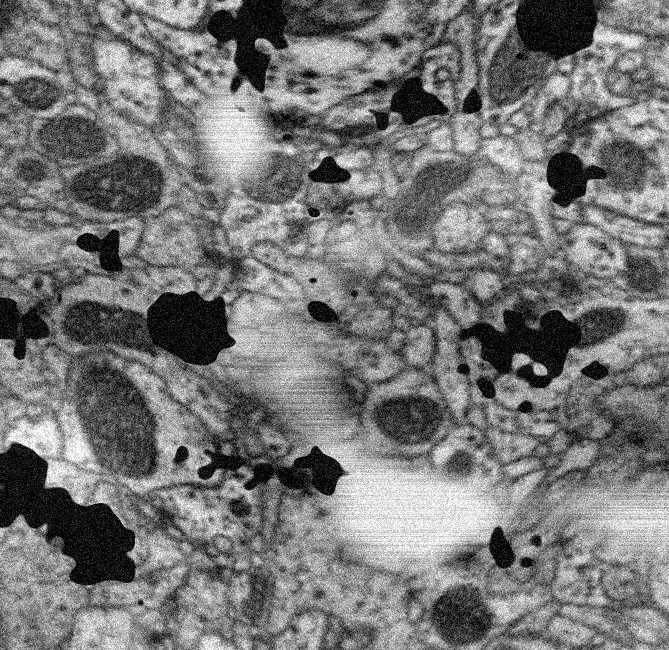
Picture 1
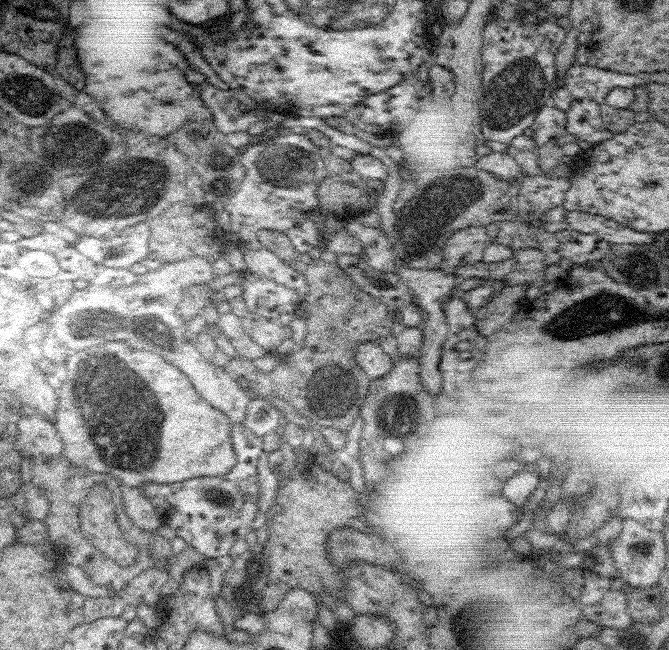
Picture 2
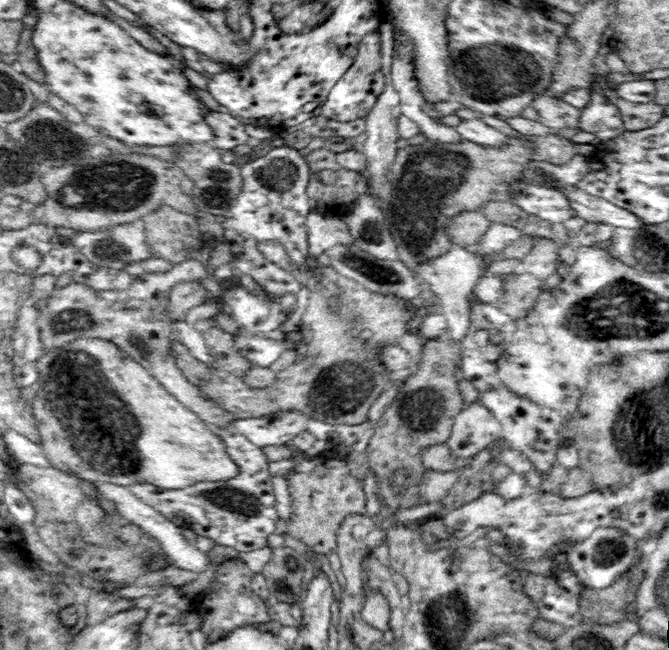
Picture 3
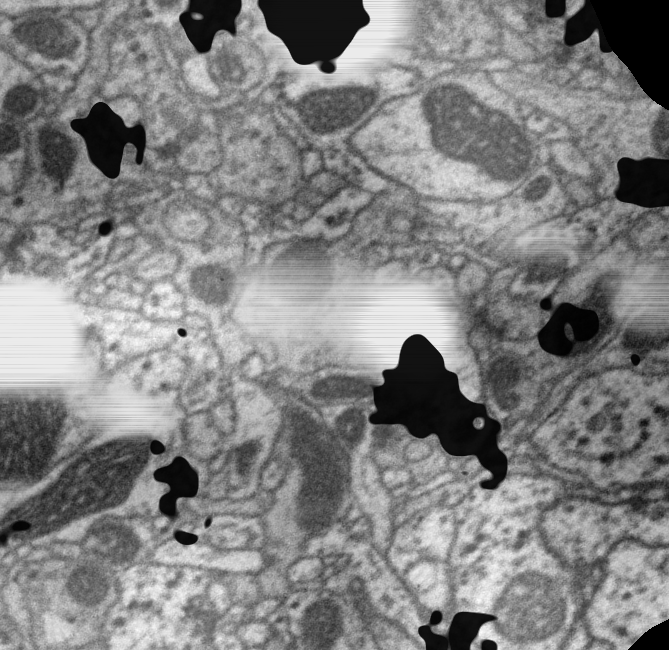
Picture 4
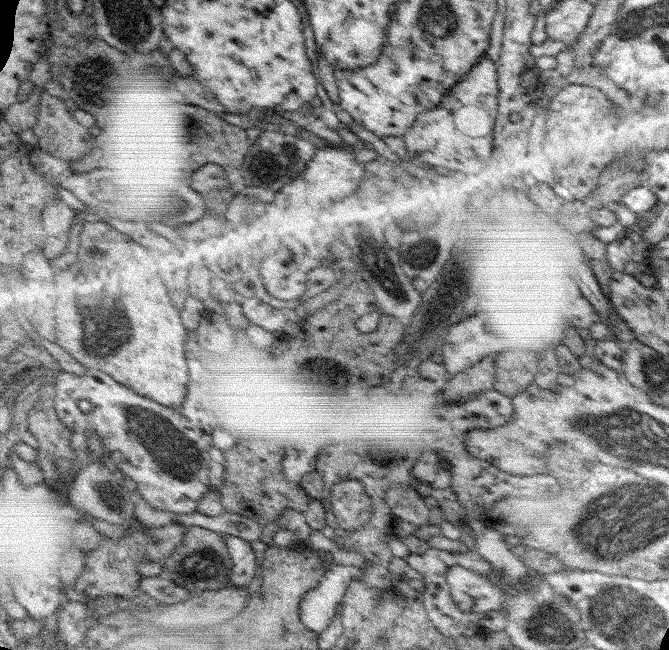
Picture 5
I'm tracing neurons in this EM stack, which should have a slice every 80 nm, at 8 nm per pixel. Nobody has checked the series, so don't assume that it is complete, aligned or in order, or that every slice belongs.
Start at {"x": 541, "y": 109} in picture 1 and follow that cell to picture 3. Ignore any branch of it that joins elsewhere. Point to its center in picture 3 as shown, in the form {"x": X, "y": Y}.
{"x": 558, "y": 114}

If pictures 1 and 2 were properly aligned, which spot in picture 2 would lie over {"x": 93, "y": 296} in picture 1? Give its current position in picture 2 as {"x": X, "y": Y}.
{"x": 97, "y": 302}

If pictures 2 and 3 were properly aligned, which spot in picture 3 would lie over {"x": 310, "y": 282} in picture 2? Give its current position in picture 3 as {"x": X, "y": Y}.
{"x": 310, "y": 284}

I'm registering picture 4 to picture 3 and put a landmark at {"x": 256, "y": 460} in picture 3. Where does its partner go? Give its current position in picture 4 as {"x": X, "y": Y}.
{"x": 336, "y": 167}

